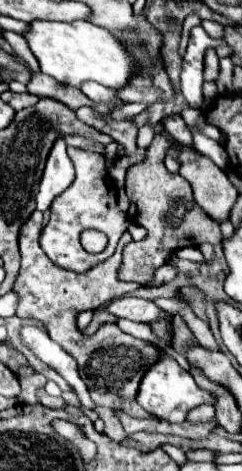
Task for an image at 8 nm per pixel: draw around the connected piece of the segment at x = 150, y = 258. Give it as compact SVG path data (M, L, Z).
M161 131L153 137L153 143L147 147L147 159L141 165L133 165L127 171L125 191L129 197L129 219L147 229L147 237L137 245L137 249L123 249L123 261L119 267L121 281L139 281L147 283L157 267L165 265L169 255L183 247L197 247L201 243L217 245L223 241L219 223L209 219L209 215L195 203L191 185L179 175L169 173L163 165L165 153L171 149L169 137Z

